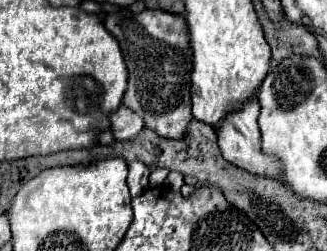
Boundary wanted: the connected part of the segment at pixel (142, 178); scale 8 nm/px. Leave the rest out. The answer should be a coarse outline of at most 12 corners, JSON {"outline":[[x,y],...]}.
{"outline":[[129,163],[127,185],[131,197],[141,195],[149,183],[149,167]]}

